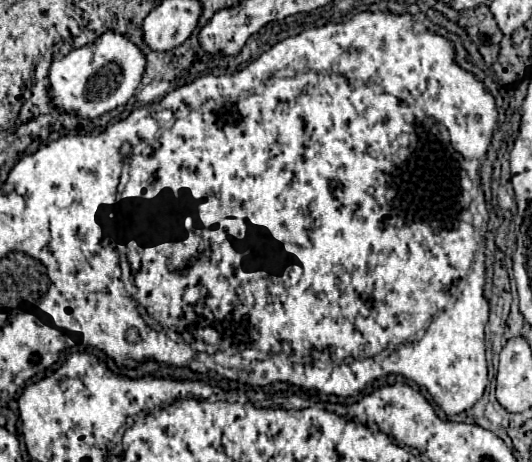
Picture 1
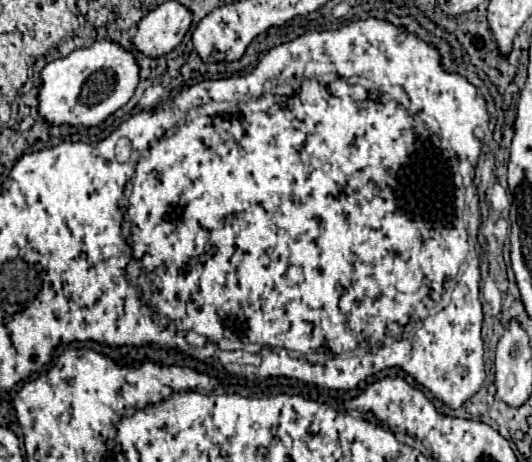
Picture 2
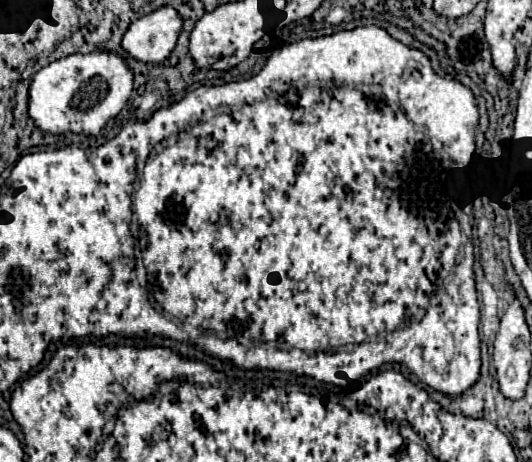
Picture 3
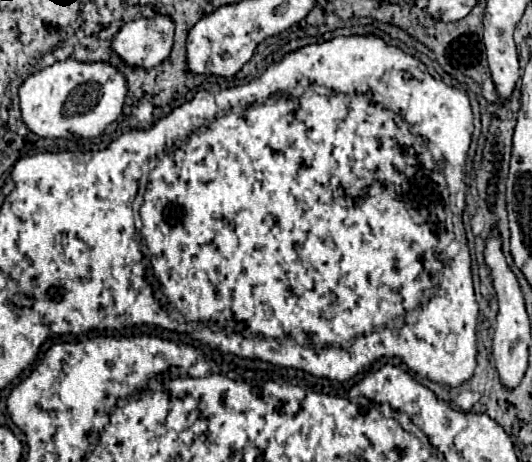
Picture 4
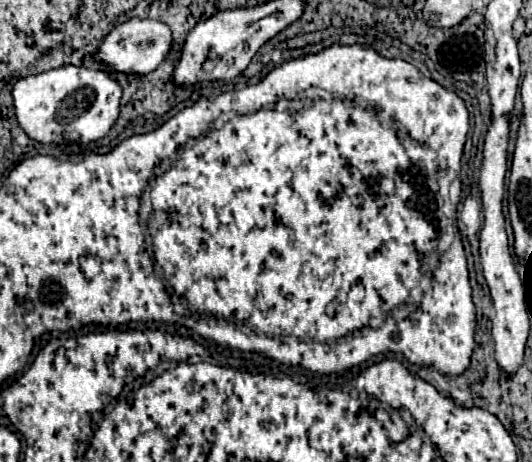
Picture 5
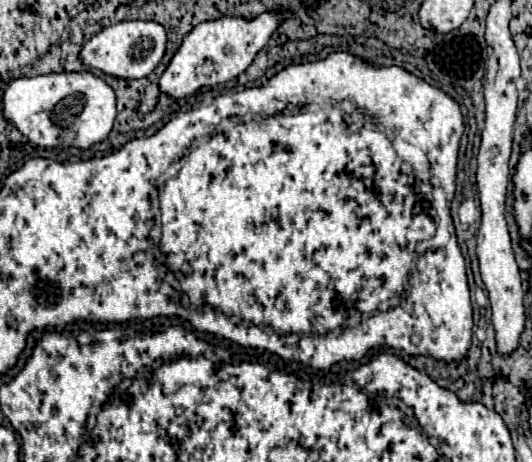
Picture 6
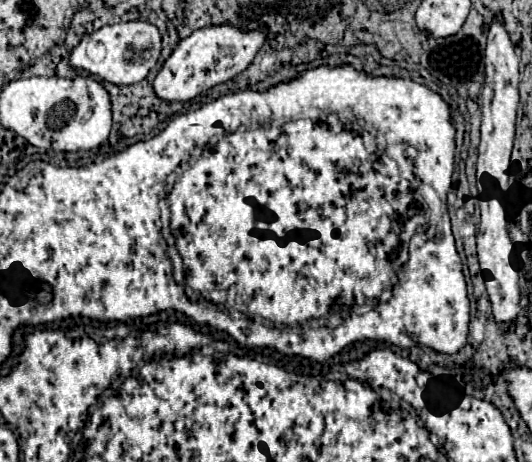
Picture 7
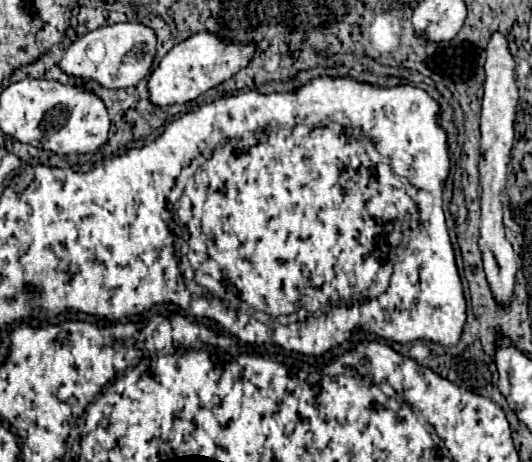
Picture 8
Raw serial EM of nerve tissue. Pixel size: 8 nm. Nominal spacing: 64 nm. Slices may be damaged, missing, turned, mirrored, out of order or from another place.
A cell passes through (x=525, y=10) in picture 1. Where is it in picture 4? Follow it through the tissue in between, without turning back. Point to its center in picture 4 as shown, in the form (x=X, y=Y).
(x=504, y=11)

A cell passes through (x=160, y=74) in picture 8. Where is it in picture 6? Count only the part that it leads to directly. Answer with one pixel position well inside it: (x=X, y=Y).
(x=214, y=52)

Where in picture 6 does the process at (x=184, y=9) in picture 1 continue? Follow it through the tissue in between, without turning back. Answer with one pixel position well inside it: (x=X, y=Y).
(x=130, y=50)

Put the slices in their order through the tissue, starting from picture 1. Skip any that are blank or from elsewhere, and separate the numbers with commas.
1, 2, 3, 4, 5, 6, 7, 8

